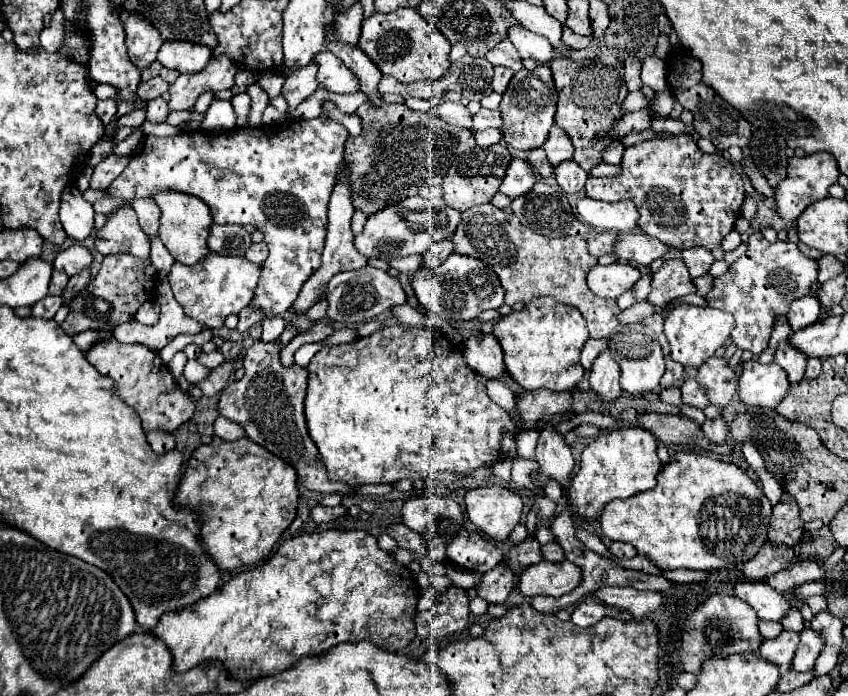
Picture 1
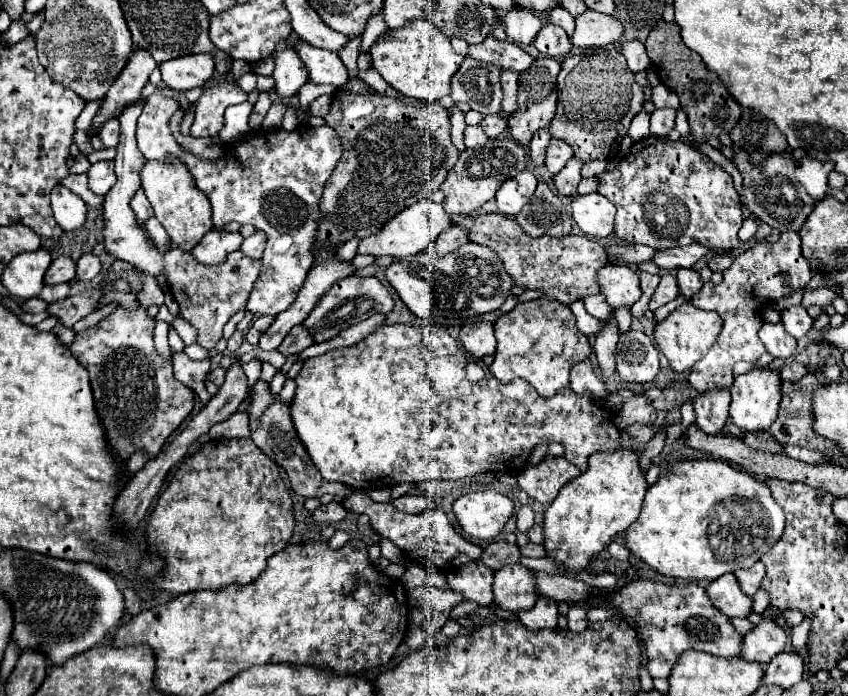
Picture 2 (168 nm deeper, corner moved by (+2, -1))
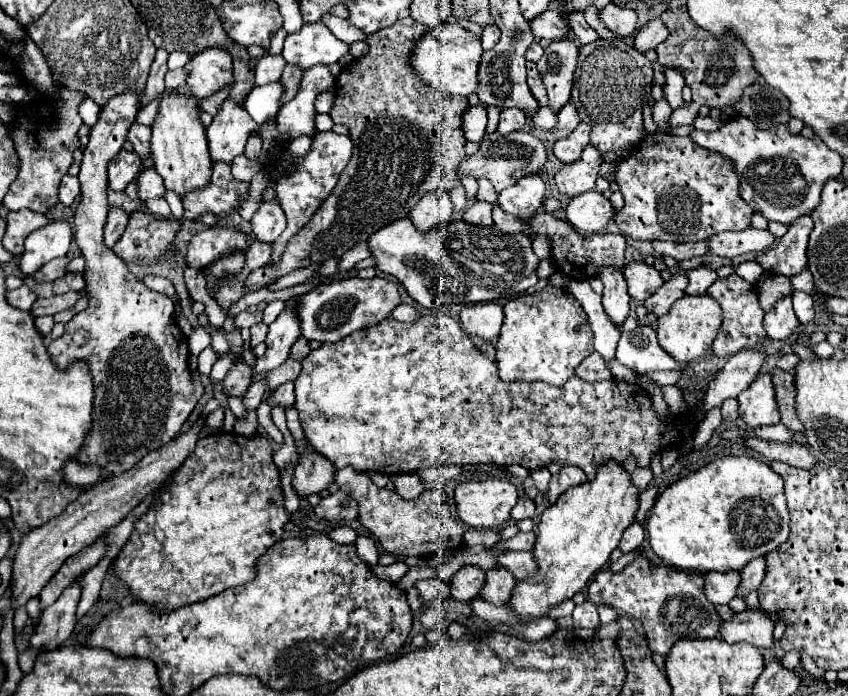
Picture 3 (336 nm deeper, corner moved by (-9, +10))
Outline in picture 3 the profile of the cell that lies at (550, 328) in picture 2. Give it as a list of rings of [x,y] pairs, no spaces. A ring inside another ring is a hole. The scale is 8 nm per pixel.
[[[547,286],[535,294],[521,294],[505,306],[505,322],[497,340],[497,368],[503,382],[547,382],[563,386],[575,368],[593,352],[593,332],[579,300],[567,290]]]

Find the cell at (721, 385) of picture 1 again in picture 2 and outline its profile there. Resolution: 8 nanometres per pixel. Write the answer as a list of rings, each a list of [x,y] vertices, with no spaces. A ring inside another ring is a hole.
[[[794,231],[780,233],[780,239],[770,245],[766,241],[758,241],[746,251],[742,251],[732,267],[724,271],[722,283],[714,285],[704,283],[702,289],[690,299],[692,305],[708,311],[716,311],[724,319],[724,327],[710,347],[710,351],[700,359],[692,373],[688,375],[690,385],[698,393],[712,393],[716,389],[730,389],[732,383],[732,365],[736,361],[756,361],[766,349],[758,337],[762,325],[762,307],[776,303],[778,299],[790,297],[792,291],[802,289],[814,277],[810,263],[804,259],[800,249],[800,235]]]

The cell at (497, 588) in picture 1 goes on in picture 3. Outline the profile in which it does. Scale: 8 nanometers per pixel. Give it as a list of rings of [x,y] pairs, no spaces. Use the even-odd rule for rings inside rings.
[[[463,566],[449,580],[451,598],[457,602],[469,602],[479,594],[483,582],[485,582],[485,572],[479,566]]]

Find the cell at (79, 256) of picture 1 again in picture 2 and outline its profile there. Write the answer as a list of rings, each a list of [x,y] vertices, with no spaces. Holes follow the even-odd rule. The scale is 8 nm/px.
[[[60,255],[52,261],[44,283],[46,285],[58,285],[58,283],[70,283],[76,275],[76,263],[68,255]]]

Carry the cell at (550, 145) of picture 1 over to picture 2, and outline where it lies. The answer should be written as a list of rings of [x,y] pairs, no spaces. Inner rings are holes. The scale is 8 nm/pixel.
[[[552,139],[548,145],[548,151],[546,151],[546,167],[550,173],[556,175],[572,157],[574,157],[572,147],[566,141]]]

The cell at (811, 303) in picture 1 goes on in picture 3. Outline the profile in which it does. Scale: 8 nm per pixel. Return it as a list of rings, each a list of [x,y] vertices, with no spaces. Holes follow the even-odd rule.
[[[793,292],[793,308],[801,324],[809,324],[813,320],[813,298],[807,292]]]

